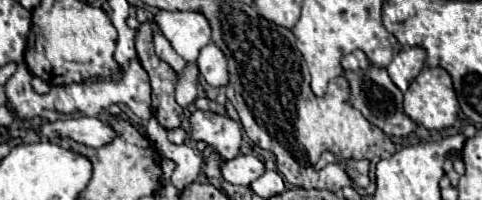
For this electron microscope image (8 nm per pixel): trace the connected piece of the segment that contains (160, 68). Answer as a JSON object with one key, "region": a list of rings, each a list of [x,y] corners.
{"region":[[[150,22],[140,24],[140,28],[136,32],[136,50],[138,50],[138,58],[142,60],[144,70],[150,76],[152,104],[154,104],[156,120],[166,130],[178,128],[182,124],[182,108],[174,100],[176,72],[156,56],[154,40],[152,40],[152,24]]]}

